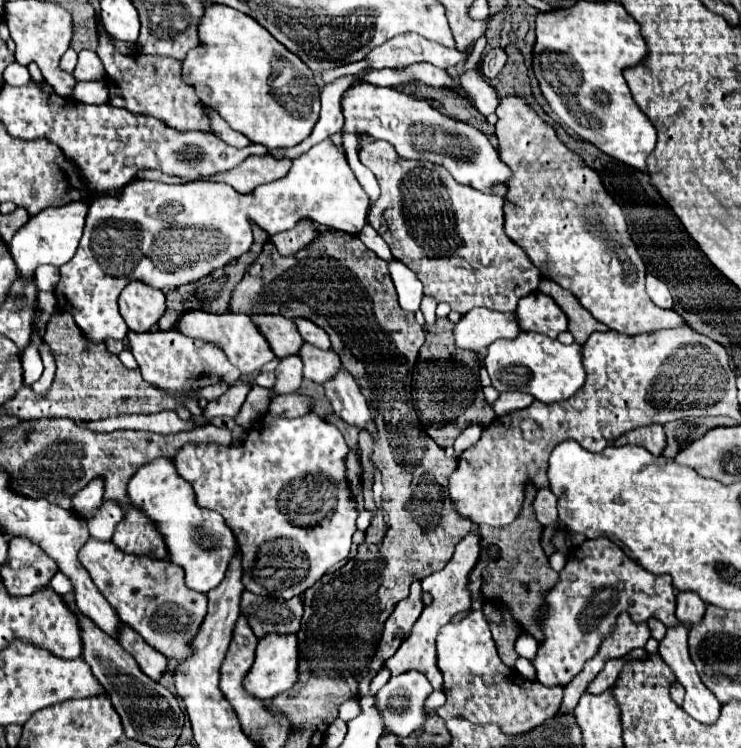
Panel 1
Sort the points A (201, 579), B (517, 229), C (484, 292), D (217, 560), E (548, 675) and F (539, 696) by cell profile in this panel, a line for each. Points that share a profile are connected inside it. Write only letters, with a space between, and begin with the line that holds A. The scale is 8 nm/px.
A D
B
C
E
F

